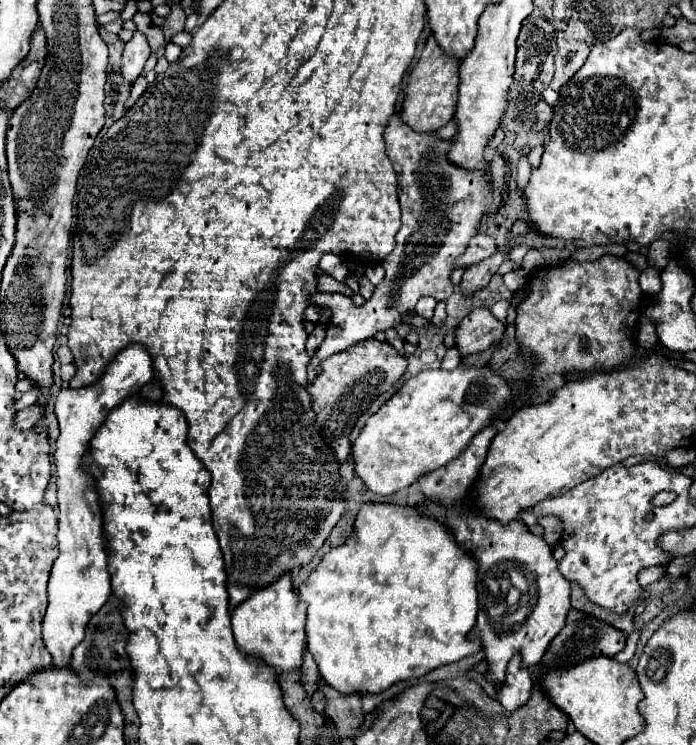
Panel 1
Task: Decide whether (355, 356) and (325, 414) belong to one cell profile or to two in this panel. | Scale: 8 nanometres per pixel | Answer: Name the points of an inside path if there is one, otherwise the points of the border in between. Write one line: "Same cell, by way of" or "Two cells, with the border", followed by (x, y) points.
Same cell, by way of (339, 385)

